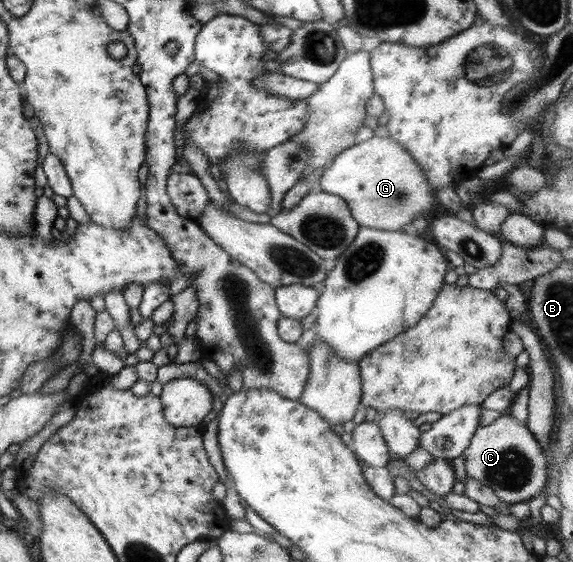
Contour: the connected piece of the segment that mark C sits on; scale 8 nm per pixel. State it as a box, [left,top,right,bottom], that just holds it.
[463,413,547,506]

